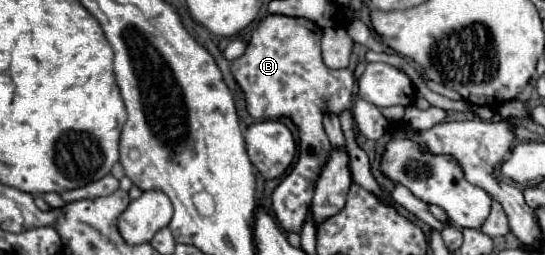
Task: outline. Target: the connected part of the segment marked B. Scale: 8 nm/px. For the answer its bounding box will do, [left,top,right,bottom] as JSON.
[231,16,355,234]

